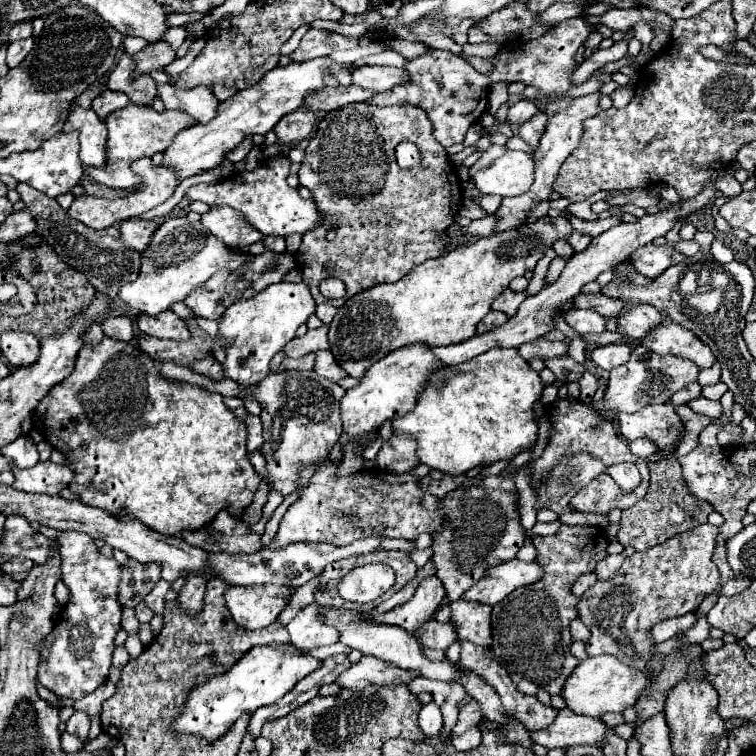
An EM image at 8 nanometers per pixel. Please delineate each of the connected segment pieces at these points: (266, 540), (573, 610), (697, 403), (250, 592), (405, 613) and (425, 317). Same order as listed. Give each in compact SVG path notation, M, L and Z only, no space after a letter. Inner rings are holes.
M292 493L286 497L283 502L277 507L277 510L274 511L272 517L268 520L265 525L265 533L261 538L261 543L263 548L268 548L271 544L271 541L275 537L279 523L283 518L283 515L286 513L288 507L293 504L298 499L298 493Z
M561 525L557 535L551 535L551 537L535 535L531 537L531 543L537 549L537 563L541 565L545 575L537 583L519 587L513 593L509 593L503 601L493 605L493 615L491 615L493 641L489 649L495 655L495 659L507 669L507 673L511 675L511 681L515 683L515 687L519 687L519 691L523 691L523 695L535 695L539 689L545 689L549 695L561 695L563 681L567 681L567 677L579 663L579 659L575 659L569 651L573 643L569 635L569 621L575 619L575 615L579 615L577 611L579 597L571 593L571 587L575 579L579 579L579 575L595 571L595 565L599 563L599 559L607 555L605 549L609 541L607 541L607 533L601 527Z
M697 397L693 401L687 403L695 413L699 415L705 415L711 418L717 418L721 415L722 407L719 401L713 401L705 397Z
M227 587L225 603L233 621L245 629L261 629L277 619L287 605L289 587Z
M429 575L417 587L415 595L407 603L395 607L393 611L387 611L387 613L365 613L365 615L369 615L371 619L375 619L379 623L397 625L397 627L403 627L405 631L413 633L435 613L435 609L439 607L443 597L445 597L443 583L439 583L437 575Z
M543 217L533 225L521 225L519 229L507 231L503 235L493 235L479 239L477 243L469 247L457 247L449 251L445 257L437 257L431 261L425 261L417 267L413 267L403 279L391 285L377 285L373 289L361 291L355 297L351 297L341 309L337 309L335 319L331 321L329 329L329 351L333 353L335 361L343 371L347 371L349 377L363 377L363 373L379 361L383 355L411 345L411 343L425 343L429 347L437 345L453 345L467 341L475 335L477 323L491 311L491 303L495 295L499 295L503 289L507 289L509 281L513 277L519 277L535 267L535 263L541 259L543 251L547 247L553 247L557 239L567 239L571 235L573 227L565 217Z

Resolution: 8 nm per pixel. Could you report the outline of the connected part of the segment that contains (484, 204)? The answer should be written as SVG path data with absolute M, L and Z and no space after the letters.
M483 195L480 198L479 205L487 213L493 213L501 205L501 200L502 200L502 197L498 195Z

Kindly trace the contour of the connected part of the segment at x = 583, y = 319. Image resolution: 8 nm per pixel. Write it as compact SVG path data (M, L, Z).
M573 309L565 321L579 333L579 335L599 335L599 333L605 333L605 325L607 325L607 319L603 319L599 313L593 313L593 311L587 311L587 309Z

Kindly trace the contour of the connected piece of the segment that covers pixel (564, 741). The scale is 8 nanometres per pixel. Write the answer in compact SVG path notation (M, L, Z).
M561 709L551 723L551 727L545 727L543 731L529 731L531 741L539 743L547 749L553 747L567 747L567 745L601 745L605 723L595 717L579 715L571 709Z

